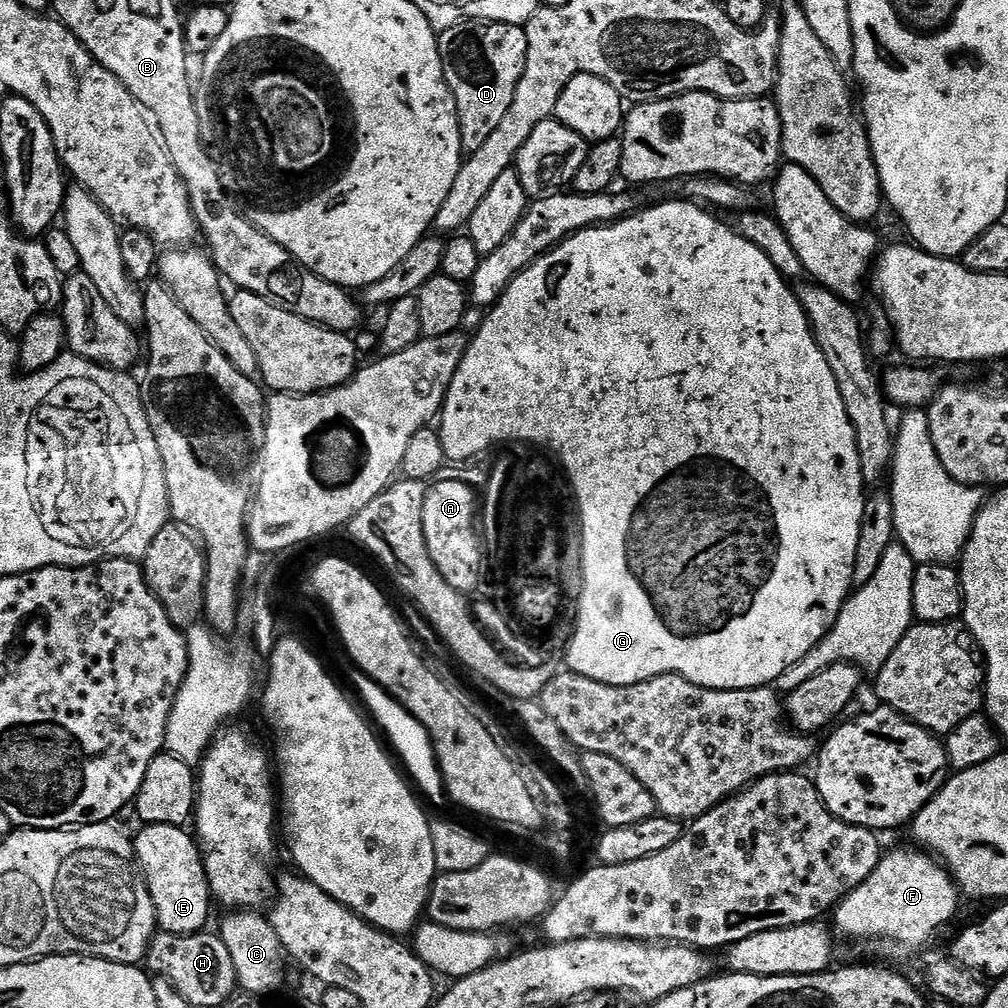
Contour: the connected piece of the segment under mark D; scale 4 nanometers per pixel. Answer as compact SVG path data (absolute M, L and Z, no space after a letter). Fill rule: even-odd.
M465 22L439 33L444 77L458 110L460 147L465 153L477 152L498 130L506 110L514 102L514 90L526 70L528 43L518 24Z

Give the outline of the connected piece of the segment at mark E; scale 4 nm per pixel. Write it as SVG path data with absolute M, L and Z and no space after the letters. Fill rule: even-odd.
M144 824L141 829L141 832L134 836L136 862L142 869L144 881L150 890L150 898L154 902L159 931L183 936L205 931L209 927L208 915L212 912L214 897L206 878L204 853L200 851L195 835L187 827L178 824Z

